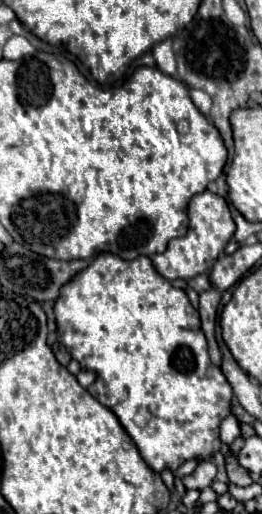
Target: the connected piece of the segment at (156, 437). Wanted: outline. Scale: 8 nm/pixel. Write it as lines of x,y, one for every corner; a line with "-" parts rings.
102,253
96,255
94,261
82,269
78,275
74,275
74,279
70,279
70,283
66,283
66,287
62,287
60,297
54,303
54,315
56,315
56,325
58,325
58,347
64,347
64,351
68,351
72,355
72,359
76,359
82,367
82,371
92,371
96,373
96,381
88,387
88,393
98,399
104,407
108,407
120,421
120,425
124,427
124,431
132,437
132,441
136,443
140,455
144,457
144,461
156,471
162,473
164,469
176,471
184,461
188,459
196,459
206,461
210,459
216,451
220,451
222,441
220,441
220,423
230,415
230,399
232,399
232,387
228,385
226,377
222,375
220,367
210,363
210,355
208,355
208,343
206,337
202,335
200,329
200,317
198,313
192,309
188,295
182,289
172,287
170,281
166,281
152,265
152,261
146,255
140,255
138,259
126,261
120,259
118,255
110,255
110,253

